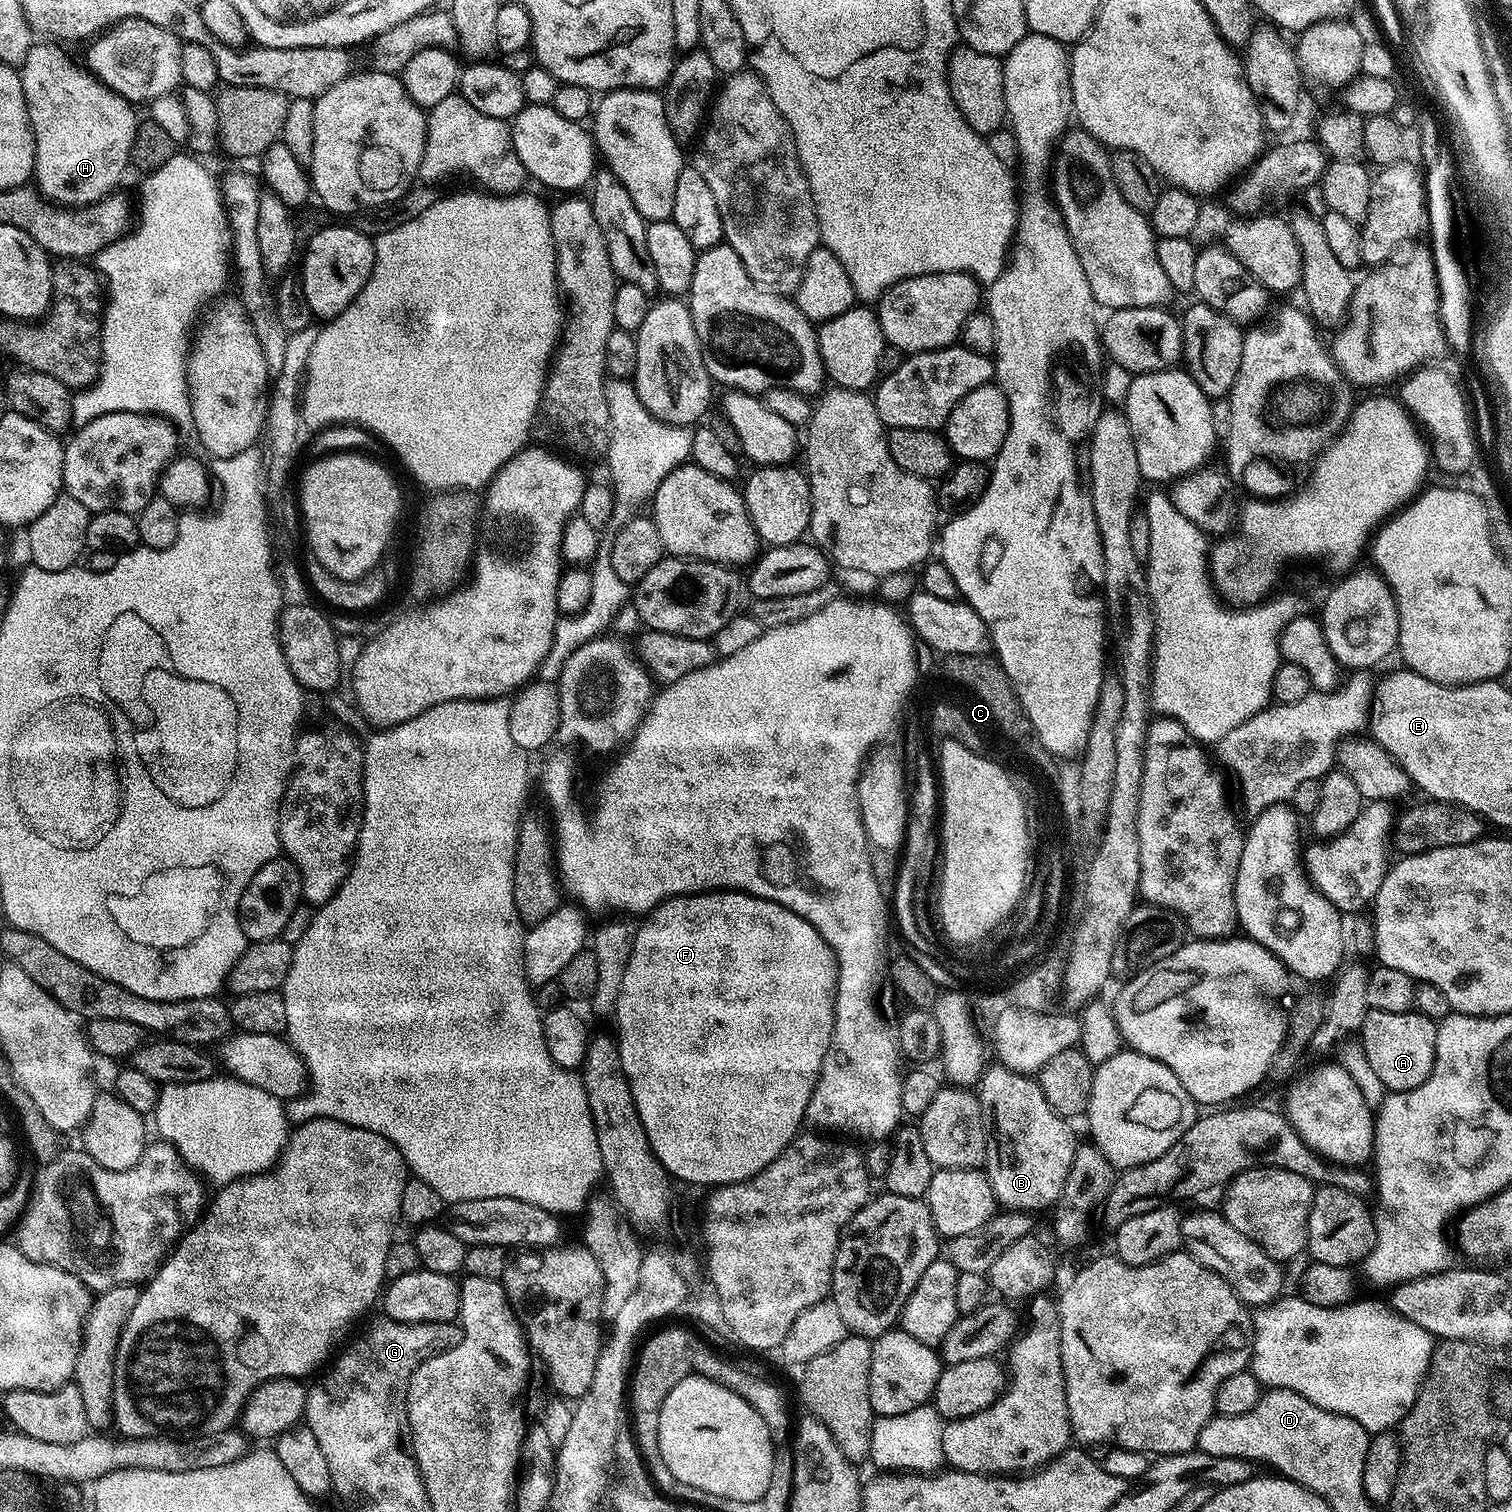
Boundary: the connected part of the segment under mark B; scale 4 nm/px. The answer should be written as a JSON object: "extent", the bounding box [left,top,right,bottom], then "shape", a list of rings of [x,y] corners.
{"extent":[975,1062,1077,1214],"shape":[[[999,1062],[993,1065],[993,1068],[992,1065],[985,1067],[975,1089],[988,1134],[986,1175],[990,1186],[997,1201],[1005,1209],[1033,1214],[1039,1213],[1039,1208],[1051,1209],[1064,1192],[1066,1174],[1070,1174],[1070,1162],[1074,1162],[1077,1137],[1072,1137],[1072,1132],[1068,1129],[1069,1121],[1059,1116],[1050,1106],[1050,1102],[1046,1102],[1046,1094],[1042,1094],[1039,1079],[1004,1068]]]}

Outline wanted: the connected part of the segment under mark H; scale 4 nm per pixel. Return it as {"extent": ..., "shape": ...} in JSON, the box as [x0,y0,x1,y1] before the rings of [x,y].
{"extent":[19,42,138,210],"shape":[[[56,42],[33,43],[19,74],[36,143],[35,187],[46,201],[75,210],[97,204],[119,189],[116,187],[123,182],[124,171],[130,168],[138,115],[132,101],[122,98],[119,91],[109,85],[100,83],[83,67],[80,69],[60,48],[63,47]]]}

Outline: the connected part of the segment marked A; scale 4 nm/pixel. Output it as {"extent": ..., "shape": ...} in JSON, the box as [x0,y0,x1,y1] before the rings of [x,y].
{"extent":[1358,1010,1437,1093],"shape":[[[1370,1010],[1358,1033],[1358,1044],[1364,1048],[1366,1059],[1385,1084],[1389,1093],[1409,1092],[1426,1078],[1436,1057],[1437,1021],[1415,1010],[1402,1014],[1386,1014],[1386,1010]]]}

